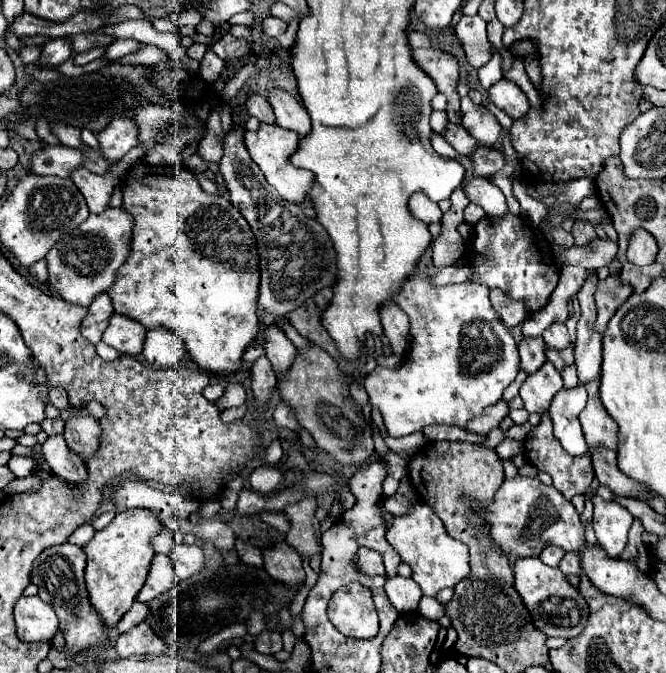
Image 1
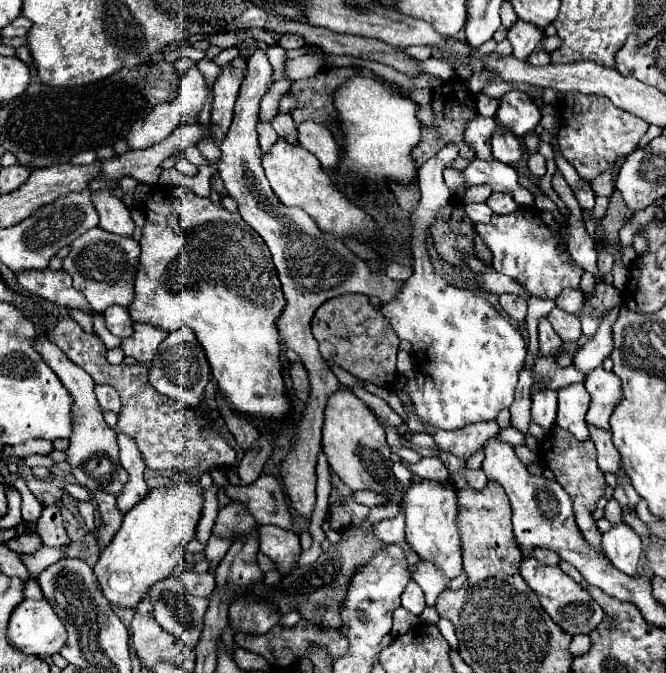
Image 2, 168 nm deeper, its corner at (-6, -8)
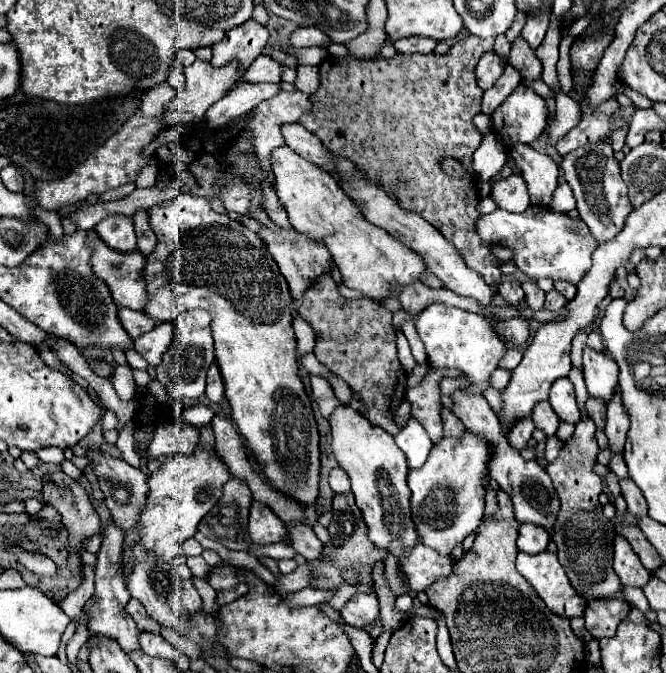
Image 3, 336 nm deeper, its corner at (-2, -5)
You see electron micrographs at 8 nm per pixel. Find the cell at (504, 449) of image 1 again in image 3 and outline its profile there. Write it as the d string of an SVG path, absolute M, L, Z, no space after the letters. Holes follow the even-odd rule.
M545 400L545 402L539 402L533 412L531 412L531 418L535 422L535 426L539 430L543 430L547 436L553 436L557 432L557 426L559 426L559 418L557 414L553 412L551 404Z

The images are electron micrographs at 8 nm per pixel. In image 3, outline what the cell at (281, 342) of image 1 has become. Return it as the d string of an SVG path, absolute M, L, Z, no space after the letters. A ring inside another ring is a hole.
M309 376L309 382L311 382L311 398L319 404L319 410L325 418L331 416L333 408L337 408L341 402L335 398L331 386L327 380L323 380L321 376Z

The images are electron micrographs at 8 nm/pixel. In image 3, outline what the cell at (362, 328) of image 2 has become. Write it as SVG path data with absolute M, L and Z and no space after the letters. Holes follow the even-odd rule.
M319 276L317 284L307 290L299 314L317 334L317 360L343 378L349 388L361 396L361 400L369 406L367 412L363 412L365 418L385 428L389 434L397 434L399 430L393 422L393 412L405 398L407 374L397 358L391 312L371 298L347 300L339 294L331 276Z

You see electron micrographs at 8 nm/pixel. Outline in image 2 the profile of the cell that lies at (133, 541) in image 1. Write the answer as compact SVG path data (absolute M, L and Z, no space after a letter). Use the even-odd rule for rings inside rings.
M181 479L169 487L151 489L133 509L125 513L121 531L101 551L95 575L109 603L121 607L137 607L151 585L165 579L183 559L187 543L197 533L205 503L205 489L191 479Z

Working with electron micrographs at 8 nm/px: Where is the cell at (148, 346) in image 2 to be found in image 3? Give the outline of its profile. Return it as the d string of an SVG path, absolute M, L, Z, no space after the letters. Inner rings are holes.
M173 322L157 324L151 332L145 332L133 340L135 352L139 352L149 366L157 366L161 362L161 354L169 348L169 344L173 344Z

